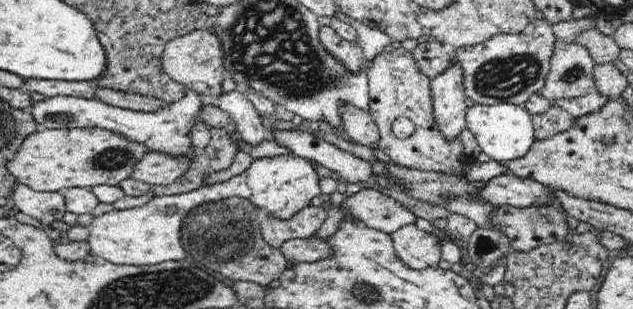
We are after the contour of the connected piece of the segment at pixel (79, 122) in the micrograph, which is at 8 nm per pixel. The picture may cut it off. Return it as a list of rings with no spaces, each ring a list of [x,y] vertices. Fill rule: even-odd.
[[[188,88],[183,99],[175,103],[166,104],[163,111],[147,113],[143,111],[133,111],[131,109],[121,109],[105,102],[91,99],[83,99],[73,96],[56,95],[46,97],[41,101],[34,101],[26,108],[35,120],[37,130],[45,129],[71,129],[72,127],[98,127],[125,135],[135,143],[141,143],[150,152],[159,151],[166,155],[190,155],[194,157],[196,149],[191,145],[189,129],[193,127],[195,114],[203,107],[203,94]]]

